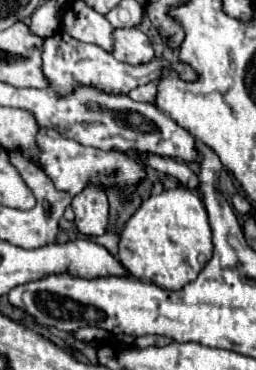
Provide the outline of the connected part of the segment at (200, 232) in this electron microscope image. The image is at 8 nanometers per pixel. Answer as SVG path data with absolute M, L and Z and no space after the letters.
M185 187L165 189L151 195L125 223L119 241L119 261L127 271L143 281L151 281L163 289L181 289L201 273L211 261L213 243L207 211L199 195Z

